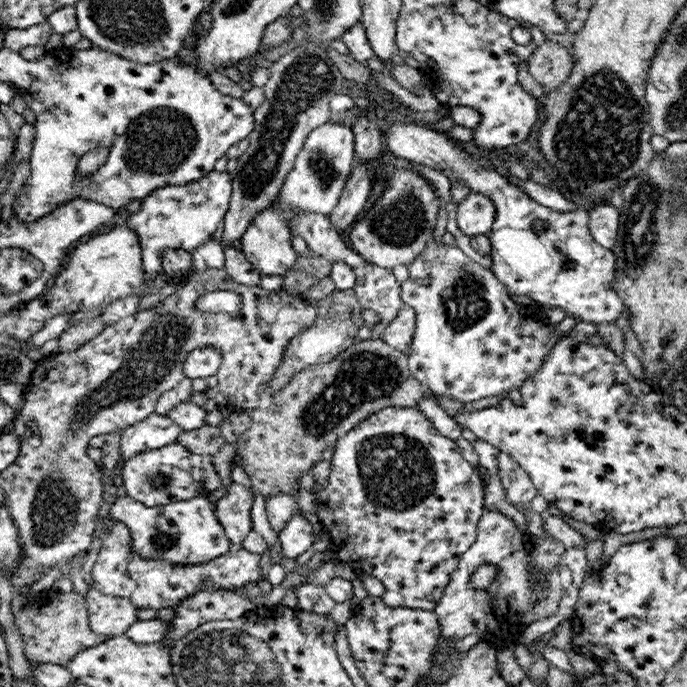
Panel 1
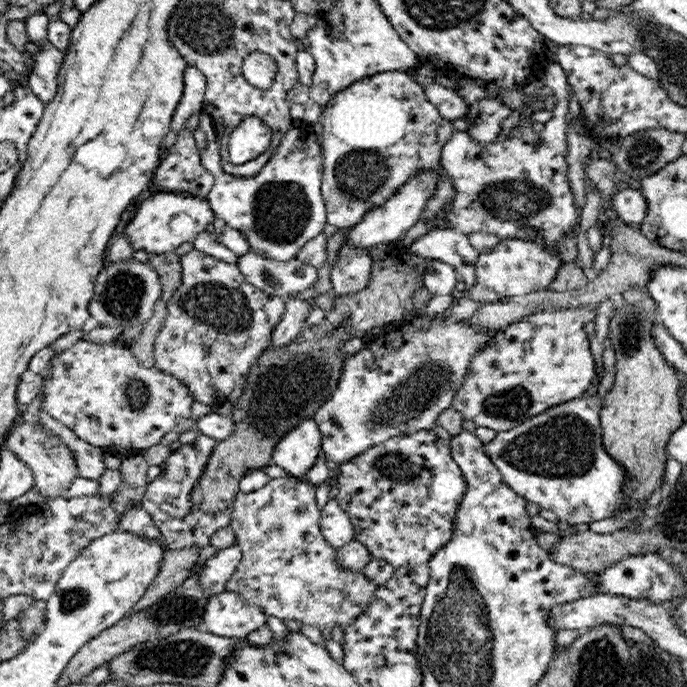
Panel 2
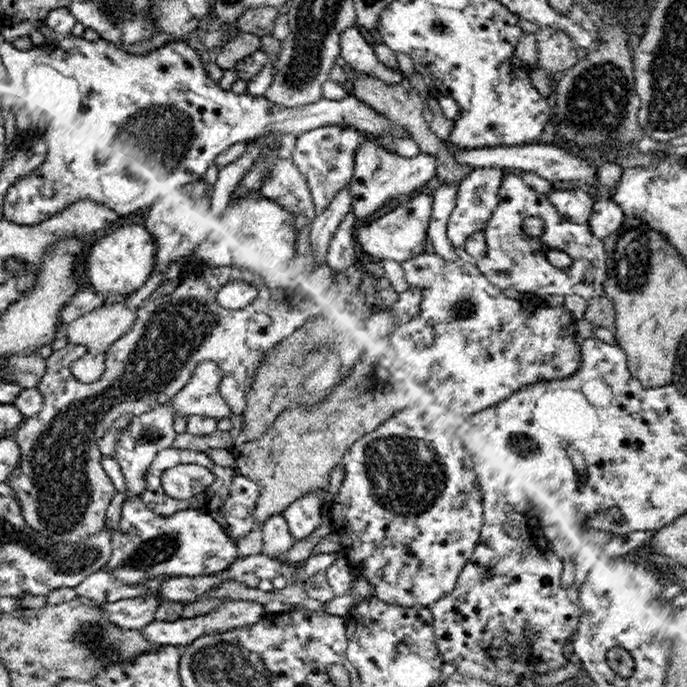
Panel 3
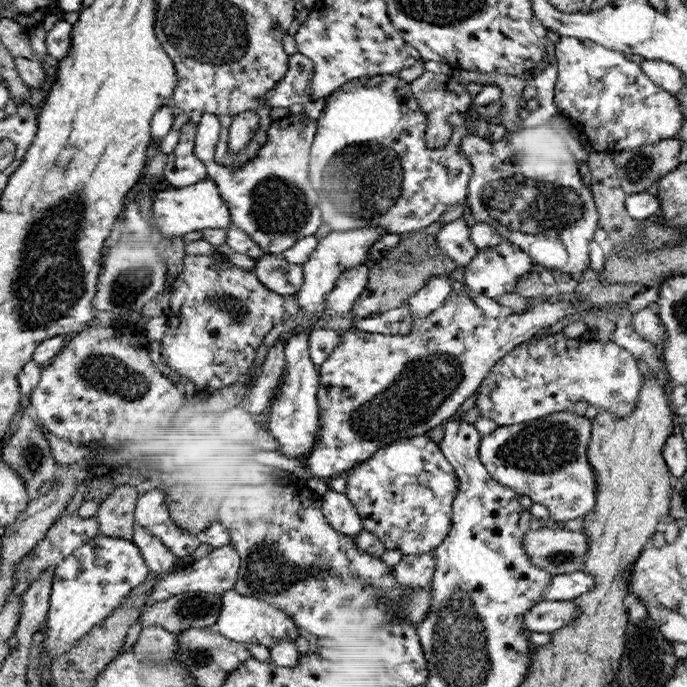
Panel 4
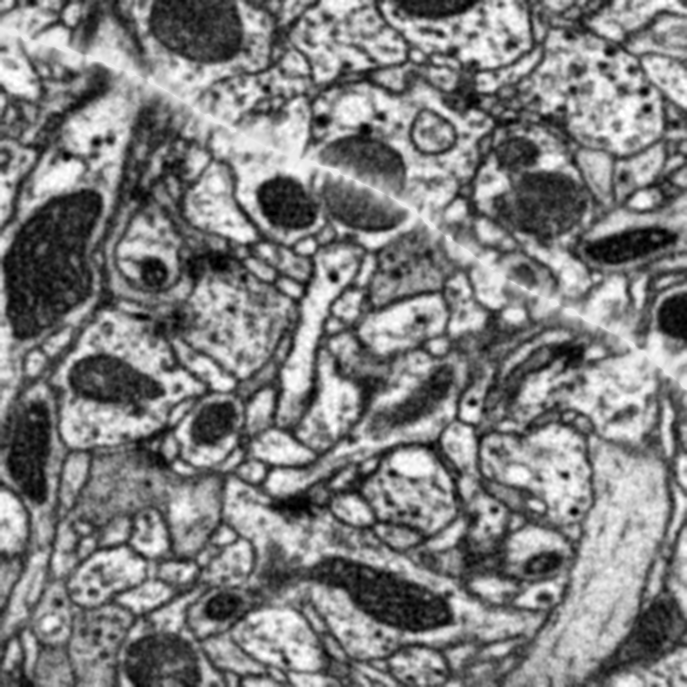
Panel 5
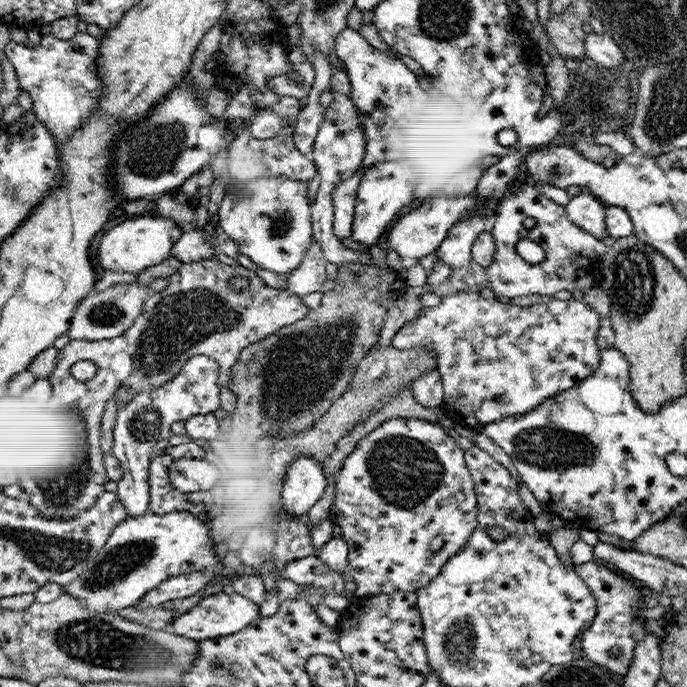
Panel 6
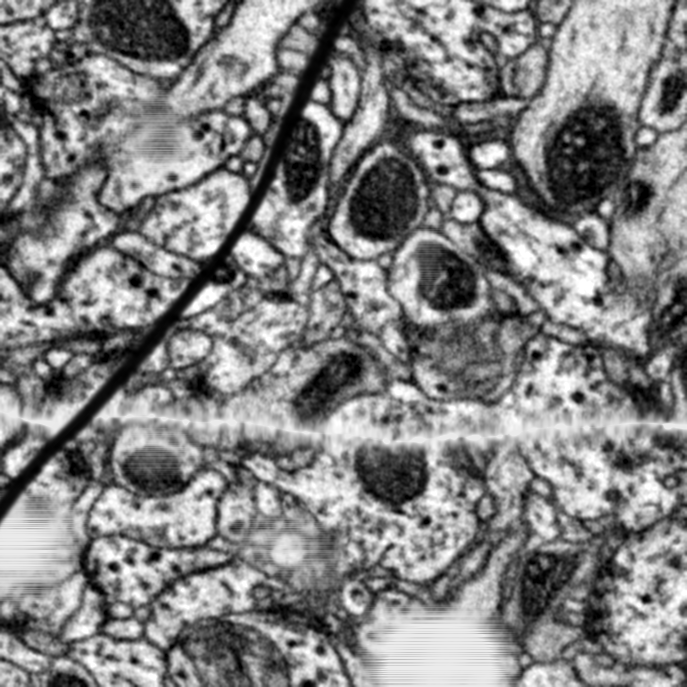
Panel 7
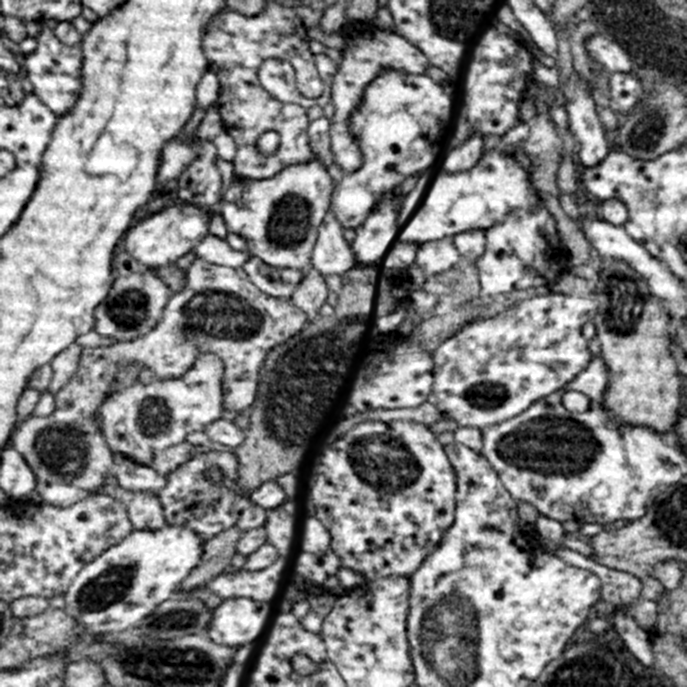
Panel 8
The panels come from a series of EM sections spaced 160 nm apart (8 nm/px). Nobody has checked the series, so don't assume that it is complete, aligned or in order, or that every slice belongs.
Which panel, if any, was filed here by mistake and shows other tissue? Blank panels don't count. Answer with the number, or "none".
none

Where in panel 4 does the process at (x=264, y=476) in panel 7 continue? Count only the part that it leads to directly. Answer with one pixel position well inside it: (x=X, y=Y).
(x=406, y=495)

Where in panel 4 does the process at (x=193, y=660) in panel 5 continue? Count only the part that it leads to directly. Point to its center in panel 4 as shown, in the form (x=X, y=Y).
(x=138, y=678)

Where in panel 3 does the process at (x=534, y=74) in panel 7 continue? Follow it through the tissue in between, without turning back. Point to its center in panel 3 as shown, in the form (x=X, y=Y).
(x=557, y=54)

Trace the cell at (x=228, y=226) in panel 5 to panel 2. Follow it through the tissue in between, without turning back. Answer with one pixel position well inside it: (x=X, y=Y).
(x=163, y=222)

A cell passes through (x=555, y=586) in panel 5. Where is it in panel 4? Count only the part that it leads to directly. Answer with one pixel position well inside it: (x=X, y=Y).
(x=564, y=587)

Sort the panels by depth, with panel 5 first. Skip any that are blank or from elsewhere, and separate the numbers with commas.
5, 4, 2, 8, 6, 3, 1, 7

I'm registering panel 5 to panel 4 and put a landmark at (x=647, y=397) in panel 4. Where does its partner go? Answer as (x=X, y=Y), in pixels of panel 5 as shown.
(x=654, y=400)

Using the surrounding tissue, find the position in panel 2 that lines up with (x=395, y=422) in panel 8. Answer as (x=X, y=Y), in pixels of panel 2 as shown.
(x=414, y=428)

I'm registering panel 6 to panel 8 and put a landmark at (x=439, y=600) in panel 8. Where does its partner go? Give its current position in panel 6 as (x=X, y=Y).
(x=448, y=603)

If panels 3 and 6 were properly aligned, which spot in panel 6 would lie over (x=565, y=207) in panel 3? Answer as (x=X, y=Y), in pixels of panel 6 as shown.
(x=569, y=210)

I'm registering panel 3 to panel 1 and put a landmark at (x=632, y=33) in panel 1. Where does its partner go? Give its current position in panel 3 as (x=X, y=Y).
(x=628, y=30)

